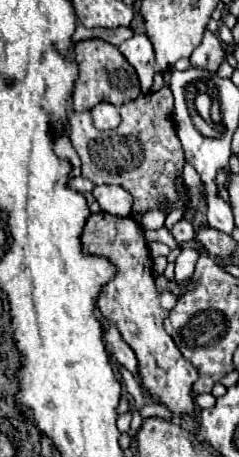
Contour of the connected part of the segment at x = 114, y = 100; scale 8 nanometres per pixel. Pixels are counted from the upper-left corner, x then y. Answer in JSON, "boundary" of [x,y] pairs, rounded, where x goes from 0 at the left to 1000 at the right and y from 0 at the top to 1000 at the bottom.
{"boundary":[[[381,83],[381,88],[322,92],[305,105],[305,118],[331,144],[331,171],[305,197],[305,241],[322,245],[381,241],[414,223],[464,223],[481,232],[515,232],[590,206],[573,162],[556,144],[523,131],[523,123],[498,114],[490,101],[448,96],[439,88]]]}

